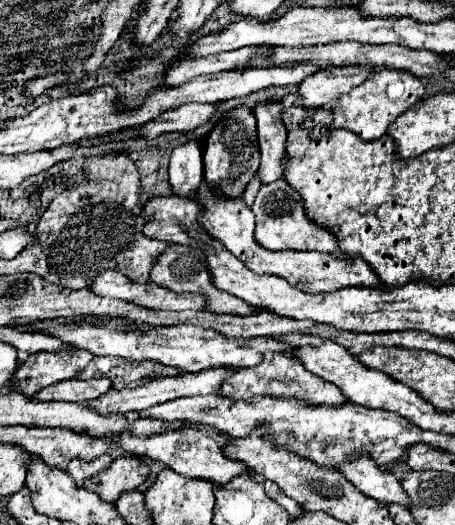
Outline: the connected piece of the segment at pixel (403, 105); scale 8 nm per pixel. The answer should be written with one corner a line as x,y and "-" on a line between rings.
382,69
334,103
334,121
330,127
348,129
366,141
376,141
388,133
388,125
392,125
392,121
396,121
400,113
408,111
412,105
422,101
424,95
426,85
416,75
400,69

